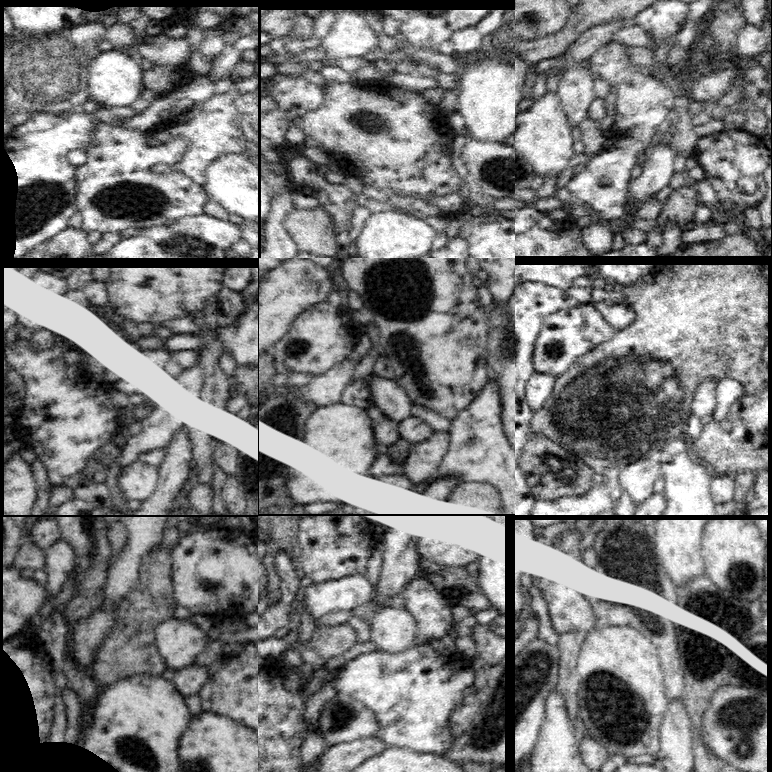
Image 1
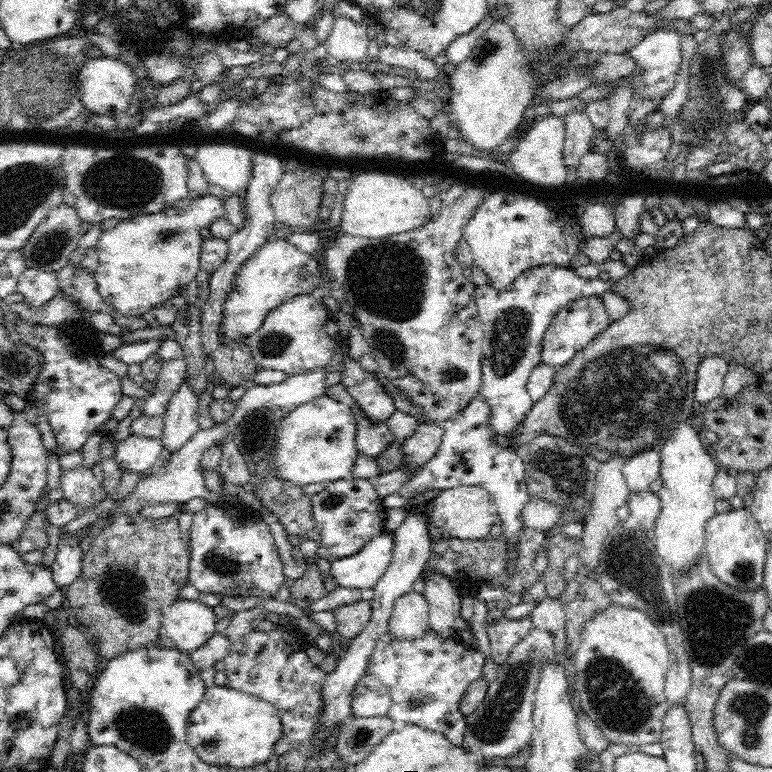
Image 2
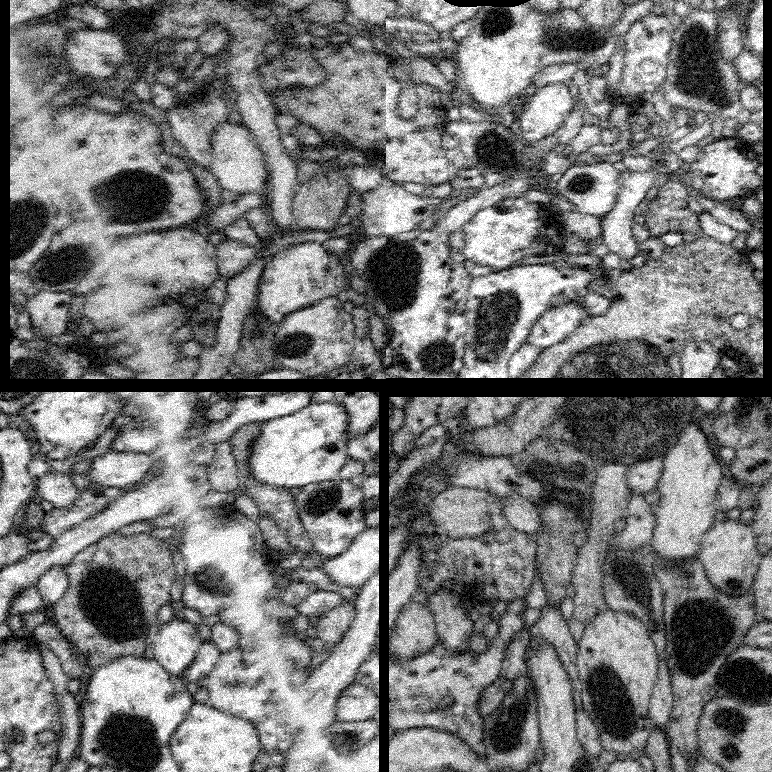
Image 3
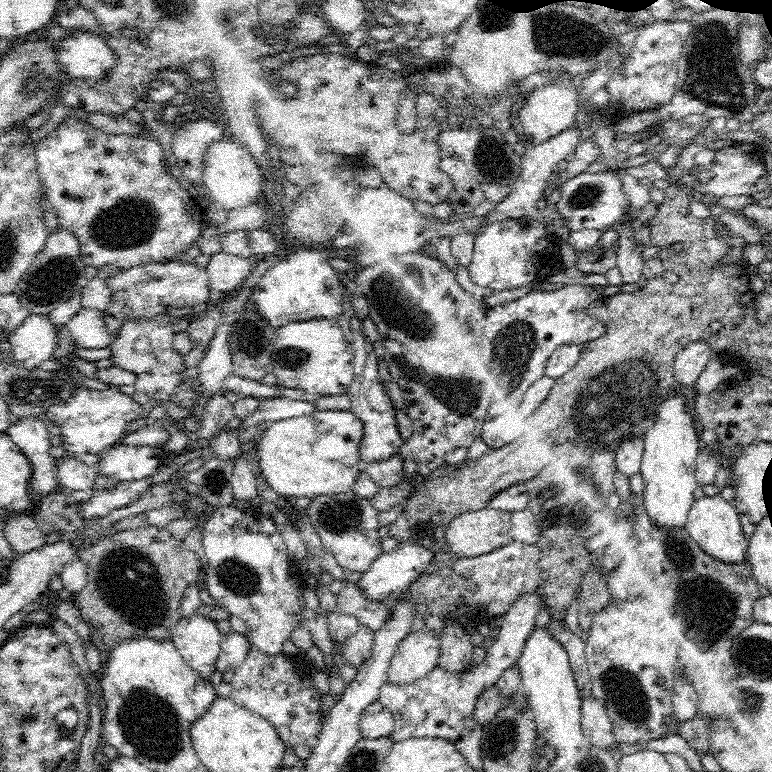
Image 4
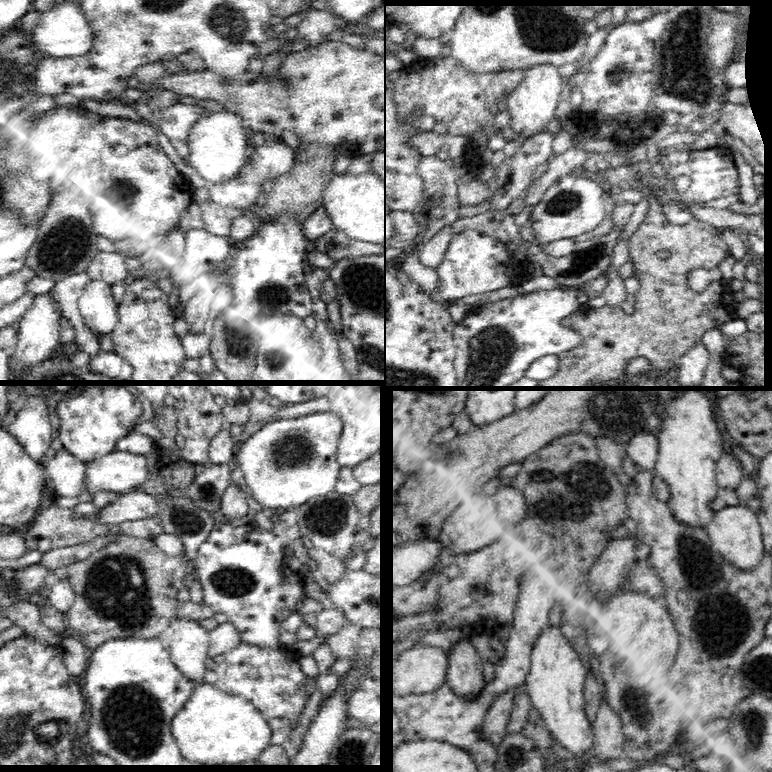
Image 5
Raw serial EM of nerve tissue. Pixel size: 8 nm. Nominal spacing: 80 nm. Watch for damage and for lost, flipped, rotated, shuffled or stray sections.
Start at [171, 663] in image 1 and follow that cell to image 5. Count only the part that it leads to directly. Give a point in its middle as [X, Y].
[188, 642]

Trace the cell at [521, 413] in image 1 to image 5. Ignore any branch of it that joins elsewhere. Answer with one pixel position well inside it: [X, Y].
[496, 342]

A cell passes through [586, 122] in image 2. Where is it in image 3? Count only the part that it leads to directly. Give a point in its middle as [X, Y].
[415, 304]

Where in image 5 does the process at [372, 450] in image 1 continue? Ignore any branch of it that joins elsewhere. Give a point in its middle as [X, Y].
[287, 462]

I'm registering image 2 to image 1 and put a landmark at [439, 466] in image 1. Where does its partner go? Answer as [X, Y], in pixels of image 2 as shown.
[430, 467]

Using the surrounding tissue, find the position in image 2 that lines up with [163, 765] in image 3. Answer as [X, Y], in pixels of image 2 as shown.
[176, 749]

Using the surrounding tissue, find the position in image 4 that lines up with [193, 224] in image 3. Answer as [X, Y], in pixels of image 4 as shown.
[186, 245]

